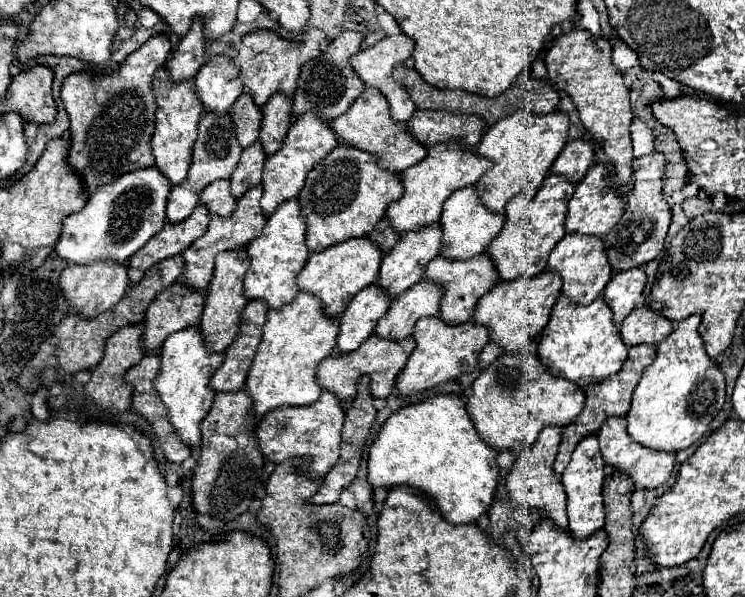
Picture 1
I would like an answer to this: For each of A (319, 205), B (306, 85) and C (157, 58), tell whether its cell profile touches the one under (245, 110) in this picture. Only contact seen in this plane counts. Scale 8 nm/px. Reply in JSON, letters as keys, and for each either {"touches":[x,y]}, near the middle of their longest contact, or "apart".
{"A":"apart","B":"apart","C":"apart"}

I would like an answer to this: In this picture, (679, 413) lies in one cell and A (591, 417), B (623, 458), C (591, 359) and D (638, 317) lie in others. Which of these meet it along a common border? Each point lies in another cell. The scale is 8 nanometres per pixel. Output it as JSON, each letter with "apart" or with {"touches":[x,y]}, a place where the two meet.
{"A":{"touches":[639,381]},"B":{"touches":[643,444]},"C":"apart","D":{"touches":[667,336]}}

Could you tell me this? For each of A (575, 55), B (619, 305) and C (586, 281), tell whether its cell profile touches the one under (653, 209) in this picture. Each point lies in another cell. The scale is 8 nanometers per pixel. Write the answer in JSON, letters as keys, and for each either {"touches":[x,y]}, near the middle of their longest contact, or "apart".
{"A":{"touches":[633,170]},"B":{"touches":[628,269]},"C":{"touches":[606,256]}}

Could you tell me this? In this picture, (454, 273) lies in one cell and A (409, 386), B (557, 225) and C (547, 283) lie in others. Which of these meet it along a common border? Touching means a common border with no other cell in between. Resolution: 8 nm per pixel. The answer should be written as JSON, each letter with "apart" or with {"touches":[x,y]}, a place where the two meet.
{"A":{"touches":[452,324]},"B":{"touches":[493,263]},"C":{"touches":[481,297]}}

